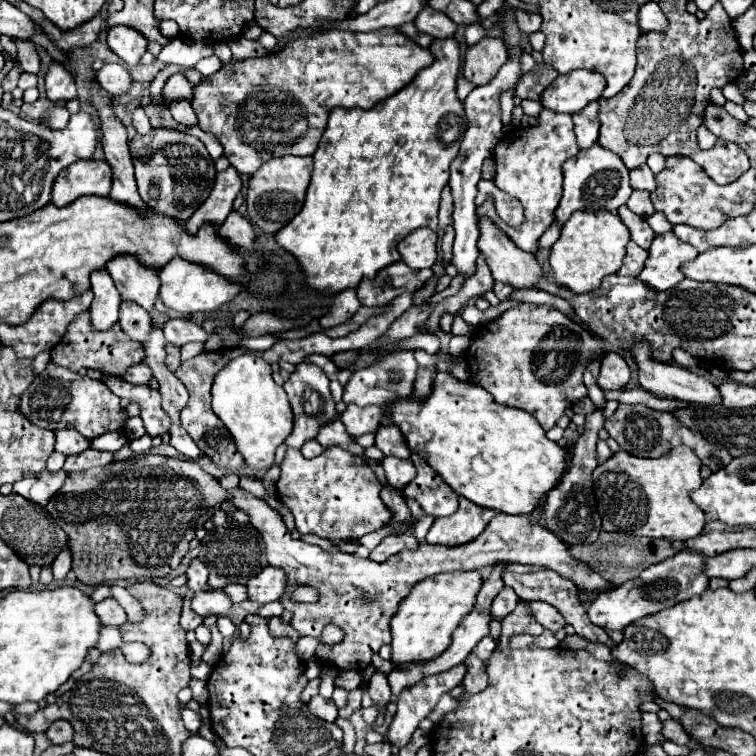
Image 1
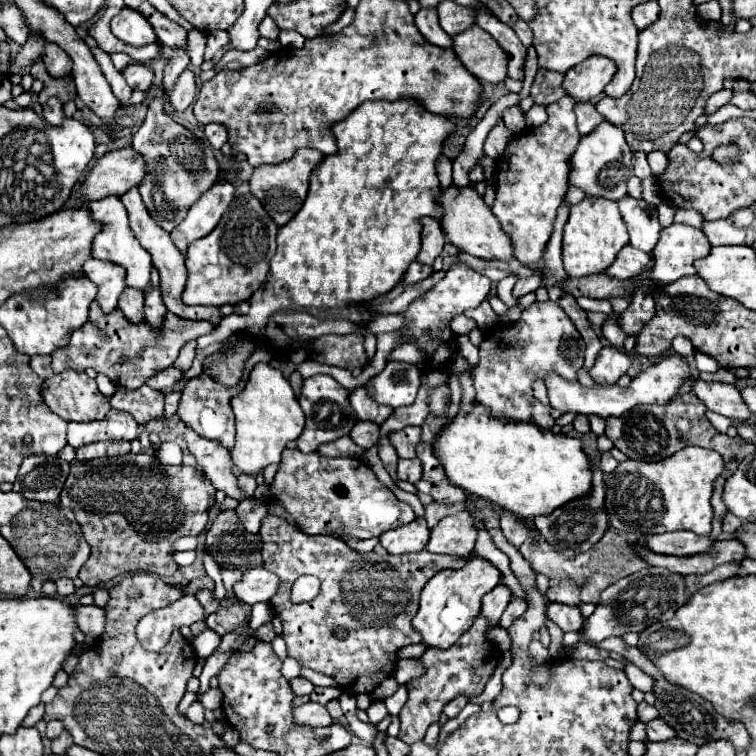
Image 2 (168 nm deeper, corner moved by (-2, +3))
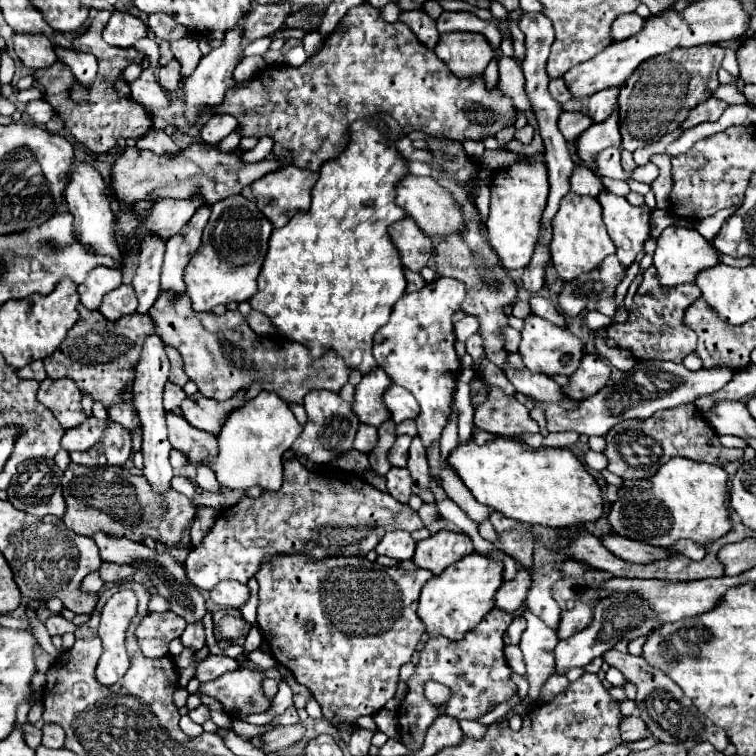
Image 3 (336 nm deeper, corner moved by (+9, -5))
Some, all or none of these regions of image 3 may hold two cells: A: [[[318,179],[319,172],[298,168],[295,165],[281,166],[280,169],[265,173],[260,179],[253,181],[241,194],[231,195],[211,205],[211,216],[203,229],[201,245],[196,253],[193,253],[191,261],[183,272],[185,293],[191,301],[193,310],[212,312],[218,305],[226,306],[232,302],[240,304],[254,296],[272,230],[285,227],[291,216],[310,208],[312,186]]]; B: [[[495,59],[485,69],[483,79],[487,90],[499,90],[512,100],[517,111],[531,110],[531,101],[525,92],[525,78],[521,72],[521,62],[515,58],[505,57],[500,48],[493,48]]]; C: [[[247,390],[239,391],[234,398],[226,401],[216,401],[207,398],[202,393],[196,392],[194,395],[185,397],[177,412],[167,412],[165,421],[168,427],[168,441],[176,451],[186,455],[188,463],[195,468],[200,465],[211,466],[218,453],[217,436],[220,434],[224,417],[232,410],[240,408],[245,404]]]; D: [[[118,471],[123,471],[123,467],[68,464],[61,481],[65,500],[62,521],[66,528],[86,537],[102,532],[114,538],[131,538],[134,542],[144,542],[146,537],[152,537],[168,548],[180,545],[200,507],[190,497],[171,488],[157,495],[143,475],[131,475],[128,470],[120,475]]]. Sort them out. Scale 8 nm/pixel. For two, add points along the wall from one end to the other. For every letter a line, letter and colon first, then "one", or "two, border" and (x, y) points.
A: two, border (241, 194), (253, 202), (274, 228)
B: two, border (495, 57), (498, 74), (496, 88)
C: two, border (176, 412), (193, 426), (216, 436)
D: one

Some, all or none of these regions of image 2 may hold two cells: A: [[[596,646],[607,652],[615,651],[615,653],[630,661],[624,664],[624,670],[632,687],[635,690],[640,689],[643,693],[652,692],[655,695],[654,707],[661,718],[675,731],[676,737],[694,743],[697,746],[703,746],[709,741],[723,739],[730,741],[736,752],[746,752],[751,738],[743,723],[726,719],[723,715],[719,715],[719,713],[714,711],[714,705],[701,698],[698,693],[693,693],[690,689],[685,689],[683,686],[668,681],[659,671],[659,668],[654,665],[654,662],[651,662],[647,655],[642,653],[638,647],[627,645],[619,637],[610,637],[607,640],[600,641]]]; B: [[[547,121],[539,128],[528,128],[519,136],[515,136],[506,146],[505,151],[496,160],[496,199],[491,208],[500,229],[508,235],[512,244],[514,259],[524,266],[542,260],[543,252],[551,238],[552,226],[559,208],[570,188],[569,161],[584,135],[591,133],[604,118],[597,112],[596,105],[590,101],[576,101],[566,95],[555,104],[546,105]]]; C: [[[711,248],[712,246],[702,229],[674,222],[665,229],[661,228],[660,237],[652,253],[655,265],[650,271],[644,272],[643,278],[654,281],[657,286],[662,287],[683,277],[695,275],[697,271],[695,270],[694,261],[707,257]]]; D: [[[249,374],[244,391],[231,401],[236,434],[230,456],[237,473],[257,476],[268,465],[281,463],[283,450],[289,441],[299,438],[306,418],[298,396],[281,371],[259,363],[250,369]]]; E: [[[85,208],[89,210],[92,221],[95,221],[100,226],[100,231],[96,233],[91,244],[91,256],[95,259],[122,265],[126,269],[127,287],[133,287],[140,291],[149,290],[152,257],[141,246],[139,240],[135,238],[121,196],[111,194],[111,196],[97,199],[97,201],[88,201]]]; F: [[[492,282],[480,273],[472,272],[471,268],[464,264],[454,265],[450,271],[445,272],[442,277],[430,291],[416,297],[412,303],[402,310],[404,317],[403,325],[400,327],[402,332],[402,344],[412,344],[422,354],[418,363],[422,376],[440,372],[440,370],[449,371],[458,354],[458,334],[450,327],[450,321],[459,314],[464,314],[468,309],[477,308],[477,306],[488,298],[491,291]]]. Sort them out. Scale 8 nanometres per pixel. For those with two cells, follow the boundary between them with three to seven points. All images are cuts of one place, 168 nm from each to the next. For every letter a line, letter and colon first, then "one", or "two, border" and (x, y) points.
A: two, border (630, 662), (638, 666), (651, 678), (652, 691)
B: two, border (577, 101), (573, 105), (573, 111), (576, 129), (581, 136)
C: one
D: one
E: one
F: one

